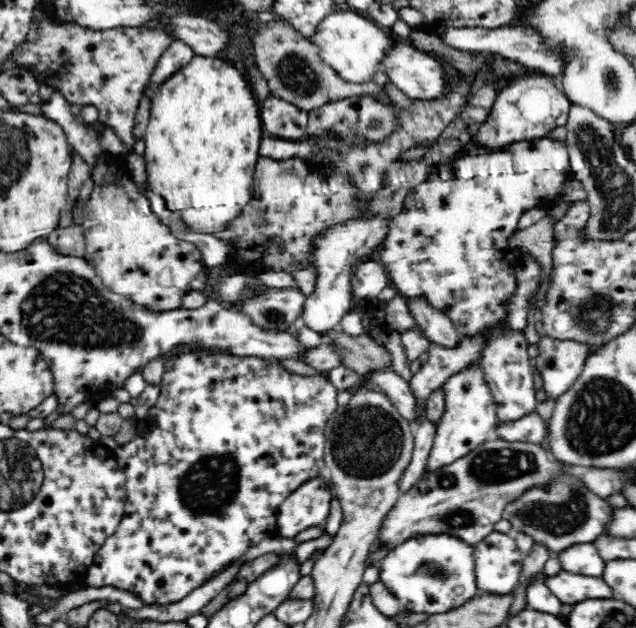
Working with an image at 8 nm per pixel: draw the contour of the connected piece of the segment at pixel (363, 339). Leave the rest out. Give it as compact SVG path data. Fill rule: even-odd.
M325 330L318 332L323 342L338 356L340 364L362 377L367 371L377 367L390 367L390 356L373 338L368 335L351 336L345 331Z

